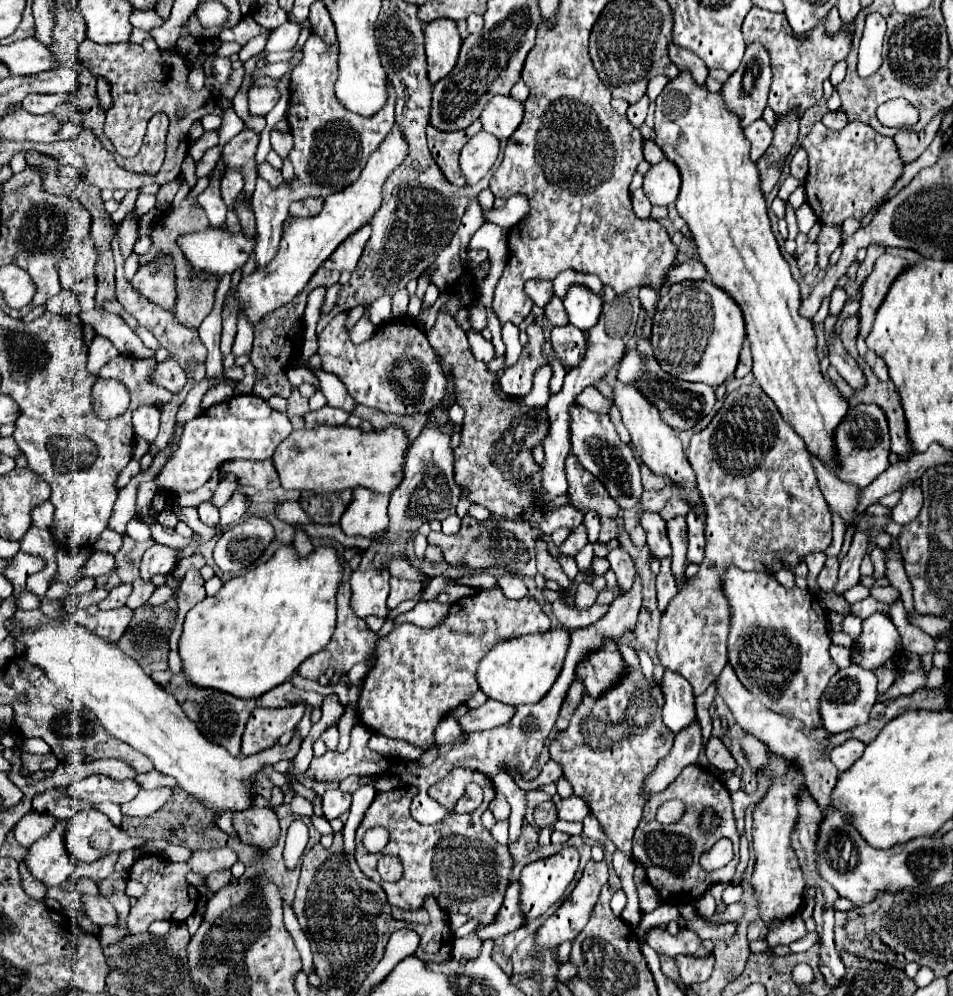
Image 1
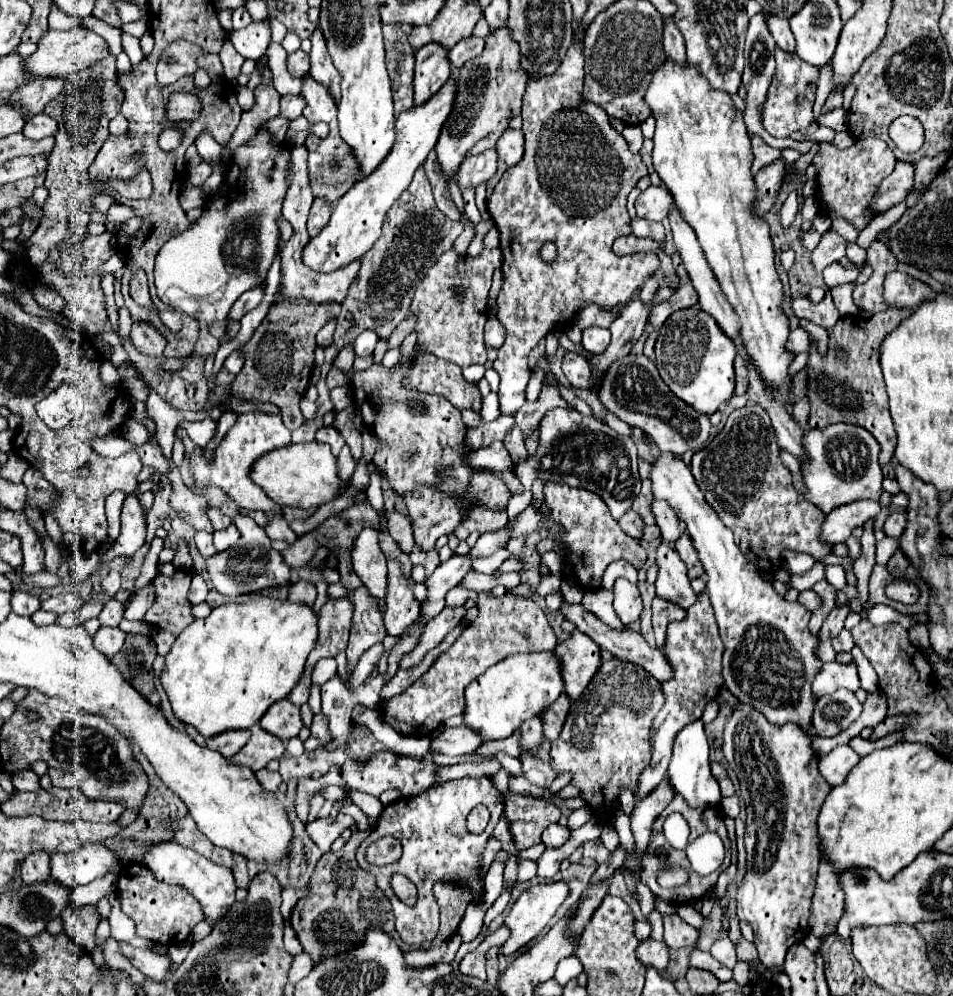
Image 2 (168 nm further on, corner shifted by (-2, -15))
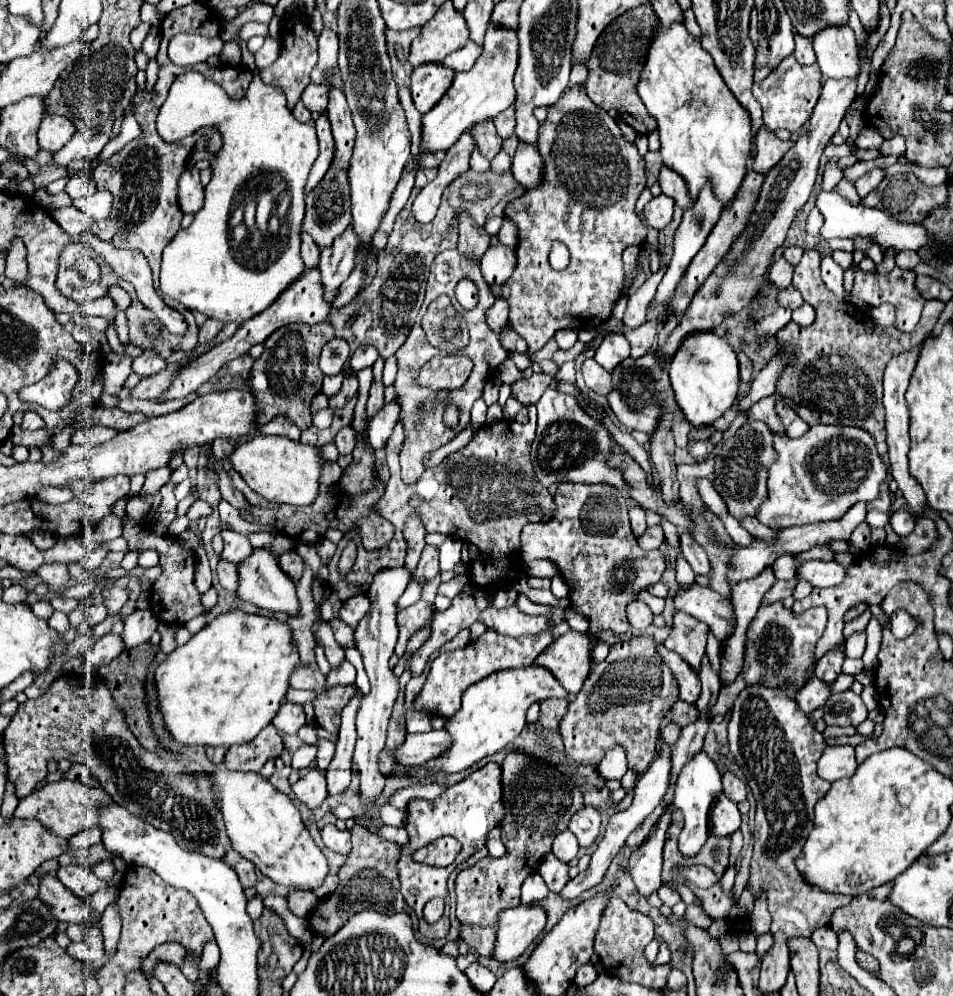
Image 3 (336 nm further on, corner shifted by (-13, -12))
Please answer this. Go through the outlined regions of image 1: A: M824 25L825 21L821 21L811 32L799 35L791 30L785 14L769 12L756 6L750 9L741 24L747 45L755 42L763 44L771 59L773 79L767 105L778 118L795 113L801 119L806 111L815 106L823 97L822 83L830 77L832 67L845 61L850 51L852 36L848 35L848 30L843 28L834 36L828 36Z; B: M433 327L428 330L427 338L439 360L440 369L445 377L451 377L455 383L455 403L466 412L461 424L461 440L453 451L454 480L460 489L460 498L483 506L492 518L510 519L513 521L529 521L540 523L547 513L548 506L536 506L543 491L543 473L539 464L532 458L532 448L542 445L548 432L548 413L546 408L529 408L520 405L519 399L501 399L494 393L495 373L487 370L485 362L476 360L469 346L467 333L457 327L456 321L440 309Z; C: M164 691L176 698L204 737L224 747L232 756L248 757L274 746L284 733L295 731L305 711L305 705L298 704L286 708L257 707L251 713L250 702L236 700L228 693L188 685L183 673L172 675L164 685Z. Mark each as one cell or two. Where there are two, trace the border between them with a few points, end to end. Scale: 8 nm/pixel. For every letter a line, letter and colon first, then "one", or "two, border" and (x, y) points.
A: one
B: one
C: two, border (250, 712), (241, 735), (239, 748), (241, 754)

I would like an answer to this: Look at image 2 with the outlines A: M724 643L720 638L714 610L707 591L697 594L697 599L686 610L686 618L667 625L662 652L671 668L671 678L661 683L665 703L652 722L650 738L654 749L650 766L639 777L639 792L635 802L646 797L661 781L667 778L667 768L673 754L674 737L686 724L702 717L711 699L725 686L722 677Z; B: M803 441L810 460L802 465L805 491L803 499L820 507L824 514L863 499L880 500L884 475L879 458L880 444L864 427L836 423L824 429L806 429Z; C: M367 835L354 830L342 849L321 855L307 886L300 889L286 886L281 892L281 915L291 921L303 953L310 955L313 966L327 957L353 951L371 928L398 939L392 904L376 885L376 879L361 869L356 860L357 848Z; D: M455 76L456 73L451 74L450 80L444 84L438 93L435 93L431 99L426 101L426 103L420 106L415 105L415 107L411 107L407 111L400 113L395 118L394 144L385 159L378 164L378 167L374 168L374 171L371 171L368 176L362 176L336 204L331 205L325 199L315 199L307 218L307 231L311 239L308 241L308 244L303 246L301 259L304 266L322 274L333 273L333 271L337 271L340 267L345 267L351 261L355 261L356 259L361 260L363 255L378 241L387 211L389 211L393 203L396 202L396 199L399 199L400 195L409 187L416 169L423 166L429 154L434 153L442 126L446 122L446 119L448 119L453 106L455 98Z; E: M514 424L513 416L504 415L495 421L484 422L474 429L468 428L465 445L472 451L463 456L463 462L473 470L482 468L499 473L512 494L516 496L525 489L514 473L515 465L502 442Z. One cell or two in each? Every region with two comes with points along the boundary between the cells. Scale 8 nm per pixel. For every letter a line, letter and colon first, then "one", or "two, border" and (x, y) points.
A: one
B: one
C: two, border (307, 886), (307, 891), (291, 908), (289, 919)
D: two, border (332, 205), (329, 220), (311, 238)
E: two, border (501, 440), (494, 440), (487, 446), (481, 446), (472, 451)

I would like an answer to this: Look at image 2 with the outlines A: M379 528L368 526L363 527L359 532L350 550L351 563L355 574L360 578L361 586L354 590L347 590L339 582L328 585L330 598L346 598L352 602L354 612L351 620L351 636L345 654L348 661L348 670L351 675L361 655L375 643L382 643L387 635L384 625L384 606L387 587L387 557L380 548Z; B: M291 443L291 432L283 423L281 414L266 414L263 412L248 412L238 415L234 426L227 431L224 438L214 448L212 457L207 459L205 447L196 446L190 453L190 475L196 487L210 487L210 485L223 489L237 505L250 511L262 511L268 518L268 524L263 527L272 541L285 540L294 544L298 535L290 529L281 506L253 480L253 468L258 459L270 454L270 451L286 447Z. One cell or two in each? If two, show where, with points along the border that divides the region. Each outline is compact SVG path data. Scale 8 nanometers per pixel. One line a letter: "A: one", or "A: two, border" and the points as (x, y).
A: two, border (361, 586), (375, 597), (378, 600), (378, 604), (383, 608)
B: one

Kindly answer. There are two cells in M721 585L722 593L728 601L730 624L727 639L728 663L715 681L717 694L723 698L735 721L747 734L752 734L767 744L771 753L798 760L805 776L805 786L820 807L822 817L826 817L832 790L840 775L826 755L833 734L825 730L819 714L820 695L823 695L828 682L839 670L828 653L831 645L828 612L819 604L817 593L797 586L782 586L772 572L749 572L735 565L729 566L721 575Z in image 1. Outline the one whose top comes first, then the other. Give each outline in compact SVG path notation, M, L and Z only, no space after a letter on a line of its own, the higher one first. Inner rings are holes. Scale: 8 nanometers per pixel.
M735 565L729 566L721 575L721 585L730 612L728 663L736 672L738 680L767 709L797 719L807 728L823 727L819 714L820 695L823 695L828 682L839 669L828 653L831 631L827 622L828 612L819 604L819 595L806 588L782 586L772 572L749 572Z
M726 663L715 682L717 694L723 698L730 712L734 715L735 721L747 734L752 734L767 744L771 753L798 760L805 776L805 786L807 786L812 799L820 807L822 817L826 817L830 809L832 790L834 790L840 775L834 763L826 755L826 748L828 748L830 737L833 734L827 732L824 727L807 728L804 723L797 719L781 716L773 710L767 709L741 684L730 663Z

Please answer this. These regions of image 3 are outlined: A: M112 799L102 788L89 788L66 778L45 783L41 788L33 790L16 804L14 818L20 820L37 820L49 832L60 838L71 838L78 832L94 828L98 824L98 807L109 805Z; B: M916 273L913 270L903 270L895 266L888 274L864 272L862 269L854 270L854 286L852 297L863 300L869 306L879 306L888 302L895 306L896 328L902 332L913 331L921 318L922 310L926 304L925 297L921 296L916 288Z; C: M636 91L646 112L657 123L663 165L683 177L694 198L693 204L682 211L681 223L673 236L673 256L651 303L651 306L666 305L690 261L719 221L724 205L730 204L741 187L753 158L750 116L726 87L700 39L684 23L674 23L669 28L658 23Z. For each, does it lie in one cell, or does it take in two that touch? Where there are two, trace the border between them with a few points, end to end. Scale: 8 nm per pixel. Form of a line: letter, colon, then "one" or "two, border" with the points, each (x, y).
A: one
B: one
C: two, border (694, 199), (697, 192), (708, 180), (714, 186), (715, 194), (724, 204)

